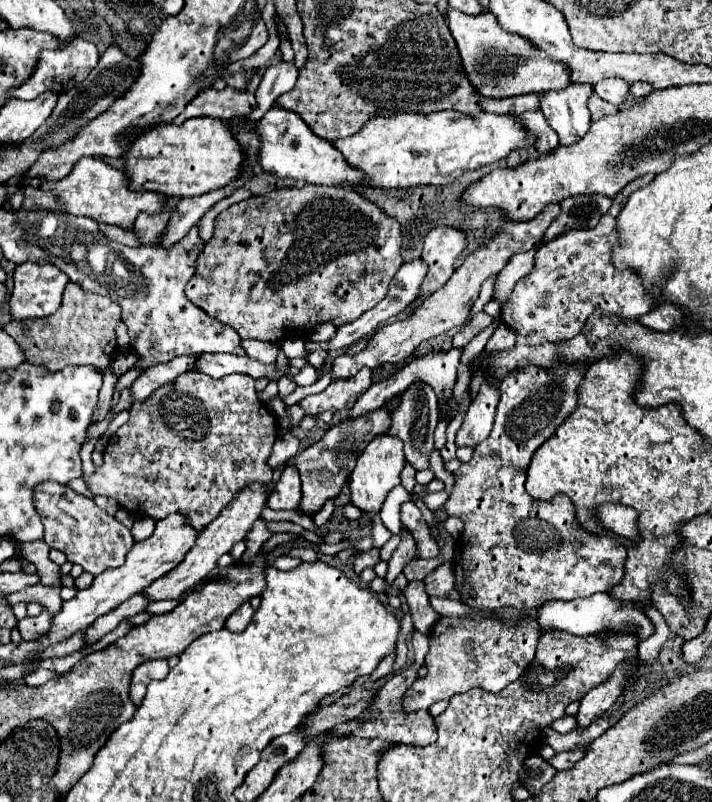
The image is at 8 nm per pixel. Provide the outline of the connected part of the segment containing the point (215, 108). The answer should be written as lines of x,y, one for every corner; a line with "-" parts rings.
233,88
225,90
203,90
187,108
175,118
175,124
181,124
193,116
211,114
213,118
231,118
231,116
247,116
255,108
255,94
253,92
237,92

